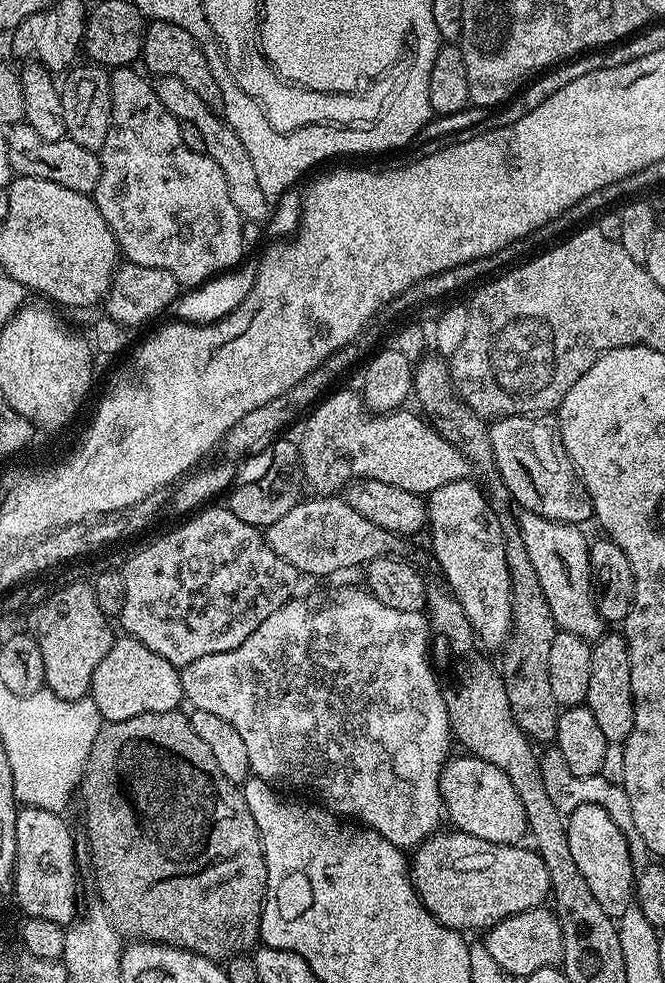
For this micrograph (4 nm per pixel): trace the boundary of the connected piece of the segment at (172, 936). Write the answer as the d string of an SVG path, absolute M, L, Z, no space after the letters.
M177 710L138 714L122 722L108 722L101 727L98 738L94 738L78 789L79 799L84 799L84 828L88 831L88 852L92 855L92 876L100 891L99 903L104 905L121 937L132 942L169 944L171 948L190 950L207 960L227 962L234 956L251 953L260 940L260 915L264 909L264 891L268 889L266 858L260 831L254 822L254 814L250 814L250 806L246 806L243 791L222 774L210 746L194 734L194 726L190 726L188 716L182 713Z

